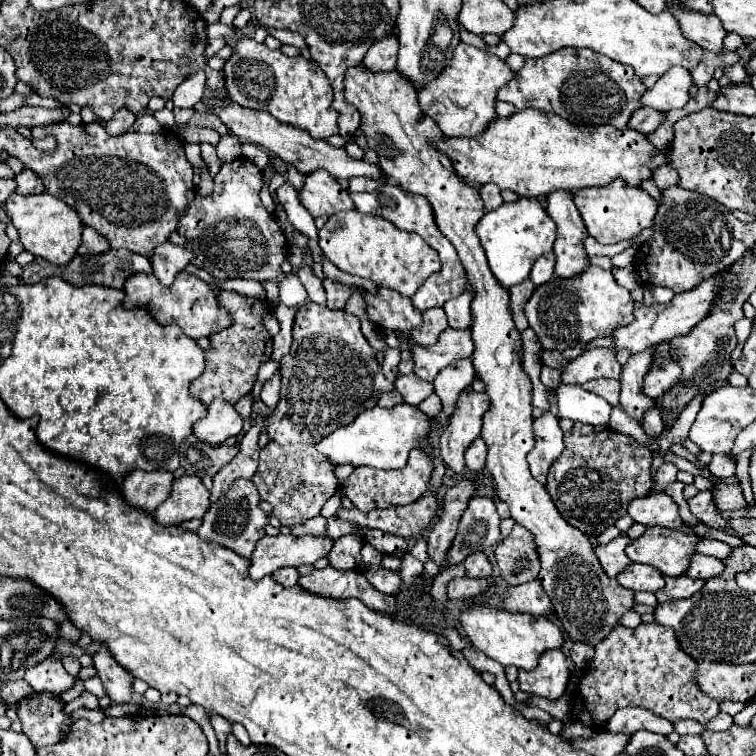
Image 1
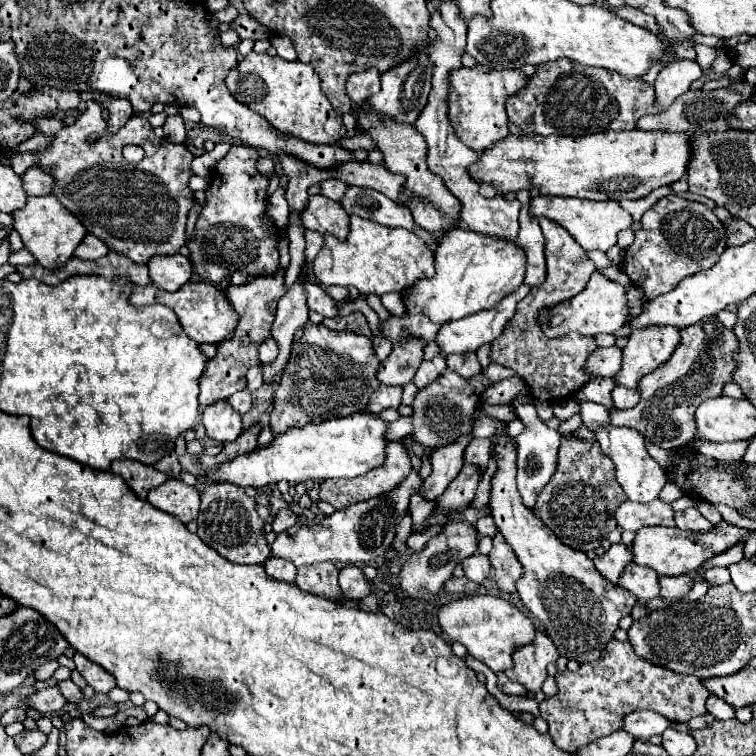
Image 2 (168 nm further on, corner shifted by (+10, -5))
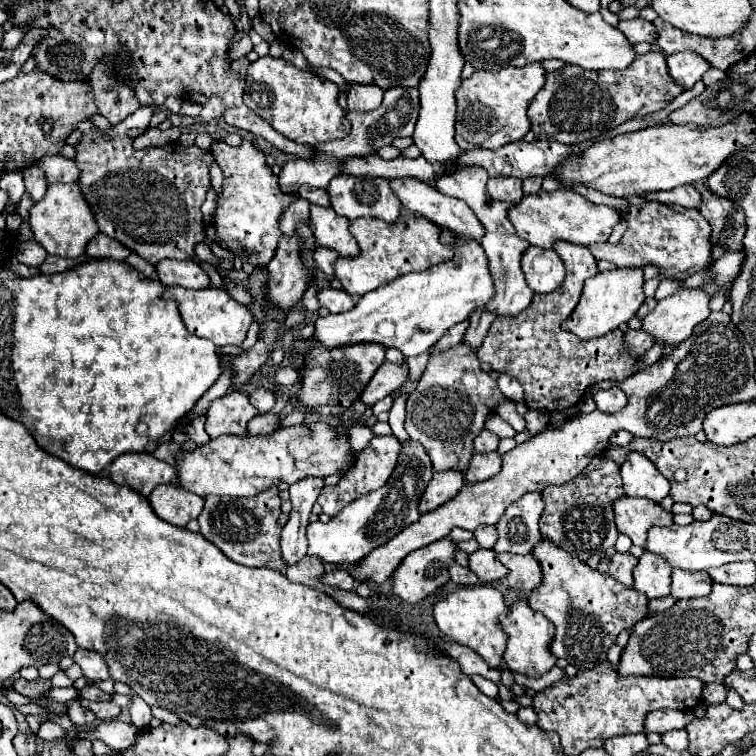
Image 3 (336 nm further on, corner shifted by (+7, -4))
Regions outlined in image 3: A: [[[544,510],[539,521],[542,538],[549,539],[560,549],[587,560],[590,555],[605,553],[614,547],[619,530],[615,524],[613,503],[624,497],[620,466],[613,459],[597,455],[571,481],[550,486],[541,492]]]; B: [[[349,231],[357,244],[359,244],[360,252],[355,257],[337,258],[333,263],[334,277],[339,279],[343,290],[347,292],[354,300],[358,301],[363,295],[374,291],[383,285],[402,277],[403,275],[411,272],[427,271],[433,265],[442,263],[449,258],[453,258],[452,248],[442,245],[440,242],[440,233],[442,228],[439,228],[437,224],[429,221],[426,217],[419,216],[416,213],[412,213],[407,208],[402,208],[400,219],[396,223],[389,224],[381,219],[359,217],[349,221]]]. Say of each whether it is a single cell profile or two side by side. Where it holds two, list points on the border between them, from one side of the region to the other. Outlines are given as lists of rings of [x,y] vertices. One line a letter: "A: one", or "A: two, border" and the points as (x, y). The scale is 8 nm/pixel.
A: one
B: one

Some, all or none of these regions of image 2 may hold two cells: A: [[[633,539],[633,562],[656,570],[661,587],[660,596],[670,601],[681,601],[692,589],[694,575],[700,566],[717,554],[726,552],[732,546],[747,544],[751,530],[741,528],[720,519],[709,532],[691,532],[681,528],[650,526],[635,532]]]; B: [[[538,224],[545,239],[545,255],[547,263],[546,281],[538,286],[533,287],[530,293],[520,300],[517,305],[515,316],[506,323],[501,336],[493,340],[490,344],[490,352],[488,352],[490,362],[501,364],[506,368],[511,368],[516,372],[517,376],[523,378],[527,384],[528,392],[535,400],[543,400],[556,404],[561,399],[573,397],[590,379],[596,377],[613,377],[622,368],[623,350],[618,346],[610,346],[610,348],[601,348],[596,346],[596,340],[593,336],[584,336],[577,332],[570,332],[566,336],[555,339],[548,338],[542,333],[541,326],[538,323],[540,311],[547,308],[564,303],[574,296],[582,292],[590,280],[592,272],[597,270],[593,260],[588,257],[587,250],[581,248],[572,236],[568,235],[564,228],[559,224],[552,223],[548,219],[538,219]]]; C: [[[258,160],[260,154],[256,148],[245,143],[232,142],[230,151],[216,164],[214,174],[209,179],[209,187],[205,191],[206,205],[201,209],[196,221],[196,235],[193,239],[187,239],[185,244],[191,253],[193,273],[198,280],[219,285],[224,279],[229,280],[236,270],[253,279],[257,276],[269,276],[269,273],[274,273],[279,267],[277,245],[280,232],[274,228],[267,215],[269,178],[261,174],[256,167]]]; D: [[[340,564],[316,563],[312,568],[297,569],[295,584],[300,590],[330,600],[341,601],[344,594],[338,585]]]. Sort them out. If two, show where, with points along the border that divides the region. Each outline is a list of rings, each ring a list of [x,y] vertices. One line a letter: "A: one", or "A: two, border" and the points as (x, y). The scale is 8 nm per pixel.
A: two, border (694, 574), (688, 572), (679, 575), (659, 575)
B: two, border (598, 348), (586, 360), (585, 368), (592, 377)
C: one
D: one

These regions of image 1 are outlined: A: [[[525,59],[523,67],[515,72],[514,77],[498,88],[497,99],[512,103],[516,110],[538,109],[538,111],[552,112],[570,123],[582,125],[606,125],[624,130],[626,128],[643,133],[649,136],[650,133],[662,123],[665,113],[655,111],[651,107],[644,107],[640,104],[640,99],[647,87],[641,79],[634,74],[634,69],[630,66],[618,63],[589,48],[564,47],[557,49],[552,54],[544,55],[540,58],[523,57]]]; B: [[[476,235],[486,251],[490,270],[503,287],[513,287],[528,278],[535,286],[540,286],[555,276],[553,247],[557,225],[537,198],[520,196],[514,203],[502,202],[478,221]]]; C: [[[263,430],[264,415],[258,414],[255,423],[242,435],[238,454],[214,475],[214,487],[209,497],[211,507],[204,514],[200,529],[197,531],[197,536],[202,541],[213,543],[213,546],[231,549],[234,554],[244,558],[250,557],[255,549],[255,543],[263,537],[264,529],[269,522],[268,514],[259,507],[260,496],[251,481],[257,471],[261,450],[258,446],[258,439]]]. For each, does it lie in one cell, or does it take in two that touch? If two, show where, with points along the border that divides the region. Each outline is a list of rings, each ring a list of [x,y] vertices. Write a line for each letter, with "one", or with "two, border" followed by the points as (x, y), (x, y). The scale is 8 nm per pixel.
A: two, border (643, 106), (627, 120), (627, 127)
B: two, border (552, 252), (545, 252), (533, 263), (528, 274), (529, 277)
C: two, border (250, 480), (243, 477), (238, 478), (223, 496), (211, 504)

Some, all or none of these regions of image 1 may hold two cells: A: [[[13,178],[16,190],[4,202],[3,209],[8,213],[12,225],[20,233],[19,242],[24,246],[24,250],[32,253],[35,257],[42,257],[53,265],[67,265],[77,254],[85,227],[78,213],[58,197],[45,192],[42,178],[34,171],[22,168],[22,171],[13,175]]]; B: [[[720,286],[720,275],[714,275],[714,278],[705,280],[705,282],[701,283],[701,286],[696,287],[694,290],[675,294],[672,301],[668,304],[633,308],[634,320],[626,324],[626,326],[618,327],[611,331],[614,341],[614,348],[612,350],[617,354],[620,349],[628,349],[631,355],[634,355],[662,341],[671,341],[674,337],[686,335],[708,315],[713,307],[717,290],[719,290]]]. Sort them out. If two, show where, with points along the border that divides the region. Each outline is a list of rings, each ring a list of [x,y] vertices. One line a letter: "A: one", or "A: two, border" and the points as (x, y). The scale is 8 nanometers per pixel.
A: two, border (14, 192), (20, 194), (44, 192)
B: one

